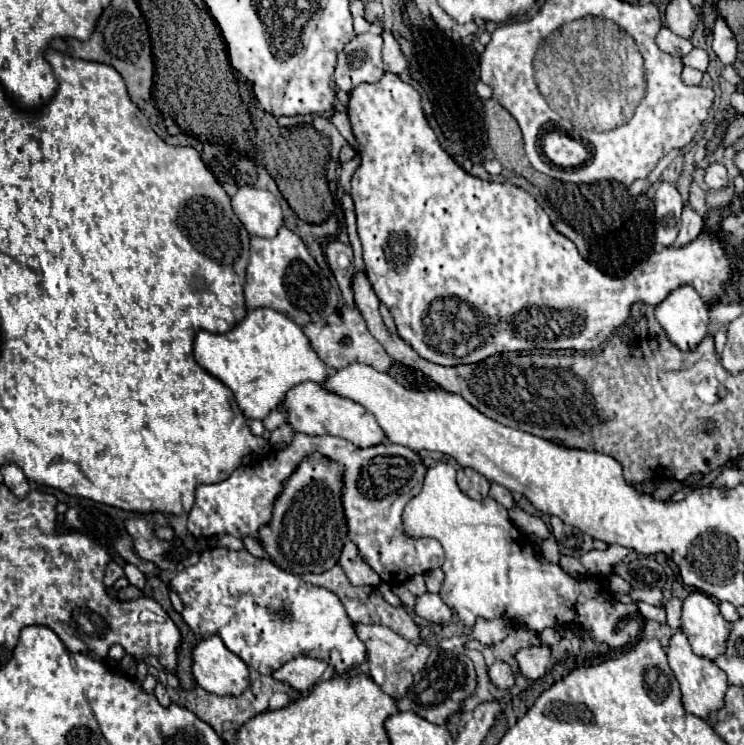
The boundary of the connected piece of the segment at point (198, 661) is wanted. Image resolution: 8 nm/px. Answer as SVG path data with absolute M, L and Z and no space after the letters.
M220 636L202 638L192 650L192 674L198 686L212 694L238 696L248 688L248 666L230 652Z

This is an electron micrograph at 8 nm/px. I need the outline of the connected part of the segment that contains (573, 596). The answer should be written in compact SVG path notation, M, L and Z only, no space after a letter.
M438 462L436 466L428 468L420 494L414 496L404 508L402 522L404 522L404 534L408 538L424 536L424 538L434 538L442 544L446 554L442 564L446 576L440 590L442 600L444 604L454 608L458 620L468 628L476 624L476 618L484 618L484 620L504 618L510 624L526 628L536 634L540 634L544 628L560 630L566 624L580 624L590 632L590 636L596 642L614 648L614 624L638 614L636 604L622 604L610 594L610 590L606 588L606 580L602 576L598 578L586 576L578 580L566 574L560 568L560 564L552 564L544 560L530 546L530 542L518 532L518 528L510 522L508 510L496 500L492 500L490 496L484 500L472 500L470 496L466 496L456 484L456 468L446 462Z

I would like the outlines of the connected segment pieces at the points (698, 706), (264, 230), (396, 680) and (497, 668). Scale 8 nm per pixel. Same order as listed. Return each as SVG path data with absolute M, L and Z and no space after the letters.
M676 632L670 640L670 646L666 648L668 652L668 664L672 668L672 672L676 674L678 682L680 682L680 690L682 690L682 702L684 708L698 716L698 718L708 718L712 712L716 712L716 708L720 708L720 704L724 704L724 692L728 690L728 678L724 676L724 672L720 672L720 668L716 668L714 662L700 658L692 652L692 646L688 644L688 638L682 632Z
M250 186L238 188L238 192L232 196L232 210L250 236L272 238L282 226L280 202L268 190Z
M354 624L354 630L358 634L358 638L364 642L366 646L366 660L368 660L368 668L370 668L370 676L374 678L374 682L390 696L394 698L402 698L408 690L408 686L412 684L414 674L418 674L430 652L432 646L428 644L412 644L408 640L404 640L400 634L392 632L386 626L376 626L376 624Z
M496 662L494 666L490 666L490 682L502 692L502 694L508 694L512 688L514 688L514 684L516 684L516 680L514 680L514 676L512 676L512 670L508 668L508 664L504 664L504 662Z

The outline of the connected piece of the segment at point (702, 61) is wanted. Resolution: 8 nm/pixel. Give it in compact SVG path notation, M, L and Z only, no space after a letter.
M694 48L690 54L686 54L684 58L684 64L690 66L690 68L696 68L700 72L706 72L708 68L708 54L702 50L702 48Z

